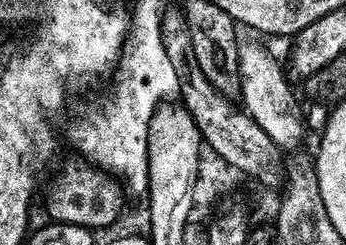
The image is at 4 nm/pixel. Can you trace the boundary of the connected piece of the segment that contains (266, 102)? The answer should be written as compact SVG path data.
M240 43L240 90L243 110L252 116L284 153L292 153L304 139L304 111L278 64L260 43Z

